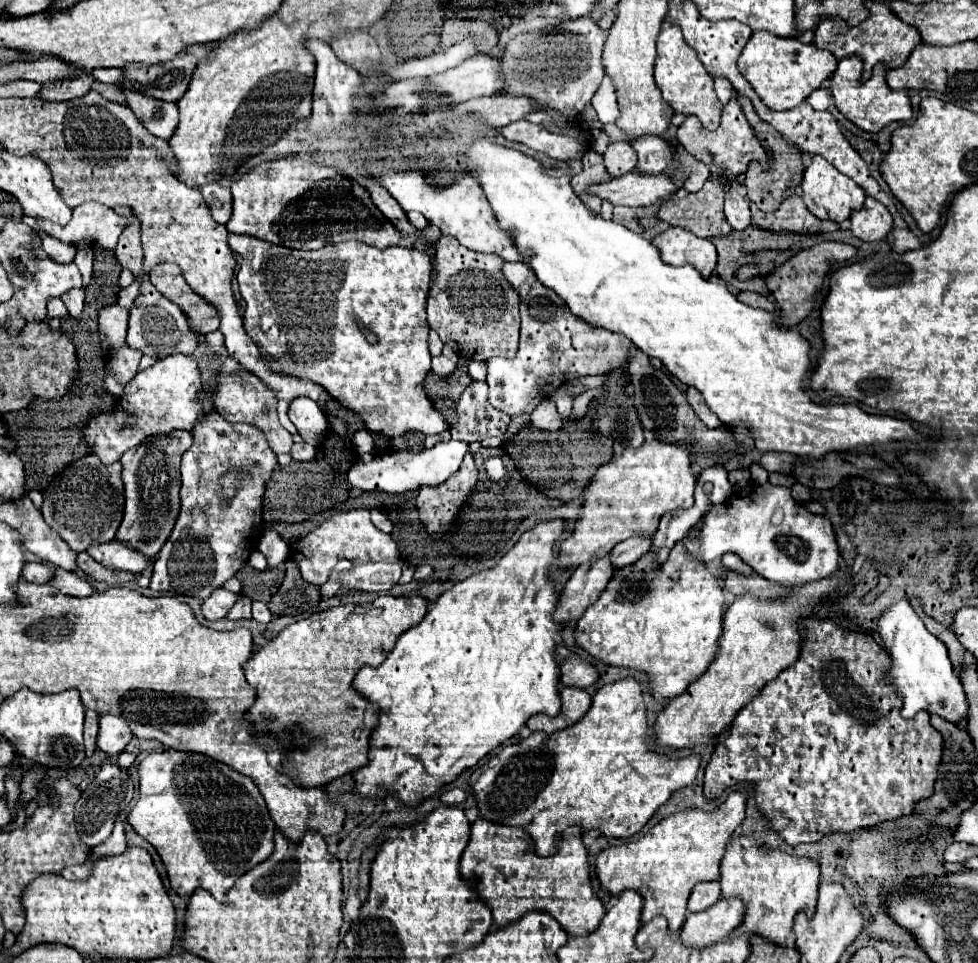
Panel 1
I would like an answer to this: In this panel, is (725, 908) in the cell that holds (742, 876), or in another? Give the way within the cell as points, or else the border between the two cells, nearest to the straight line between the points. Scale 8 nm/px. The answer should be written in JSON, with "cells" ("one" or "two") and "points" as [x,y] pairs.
{"cells":"two","points":[[722,897],[726,899],[738,898],[744,904],[742,923],[731,934]]}

